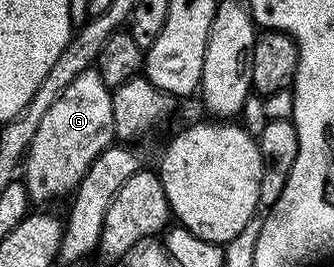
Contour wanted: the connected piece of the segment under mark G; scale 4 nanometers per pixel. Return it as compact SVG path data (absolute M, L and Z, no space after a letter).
M84 69L61 91L60 98L48 105L42 123L38 123L22 166L29 202L36 204L37 201L40 204L37 206L48 207L59 197L75 194L94 159L110 148L115 137L112 90L102 83L99 69Z

